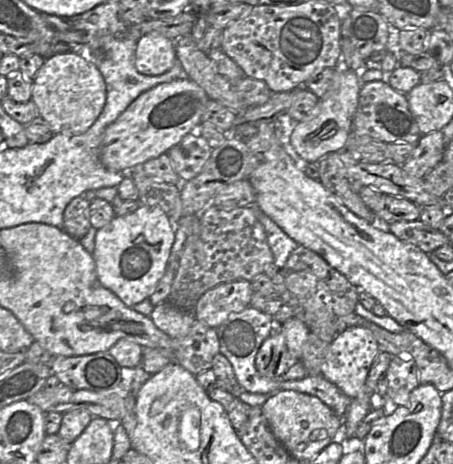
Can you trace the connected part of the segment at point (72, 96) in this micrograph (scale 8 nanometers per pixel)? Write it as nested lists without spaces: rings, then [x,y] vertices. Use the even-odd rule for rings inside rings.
[[[67,52],[45,59],[33,81],[31,100],[40,116],[58,133],[81,134],[97,120],[106,103],[106,84],[85,53]]]

